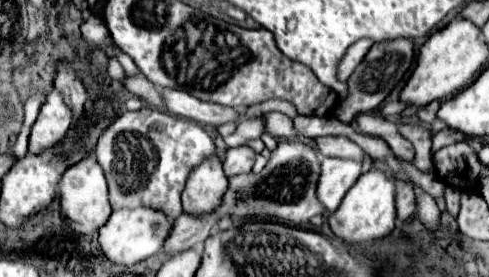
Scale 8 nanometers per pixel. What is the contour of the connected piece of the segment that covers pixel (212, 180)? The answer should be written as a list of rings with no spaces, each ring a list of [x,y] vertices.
[[[216,155],[206,157],[200,165],[196,165],[186,181],[186,189],[182,193],[182,205],[186,213],[200,215],[212,213],[226,191],[226,175],[222,173],[222,163]]]

